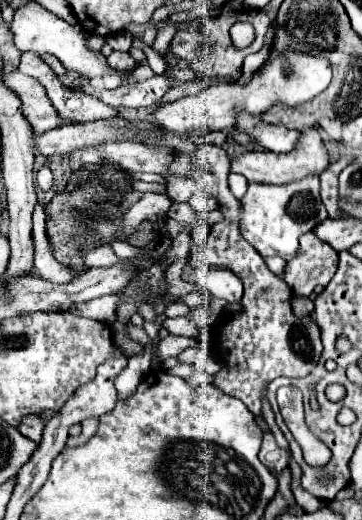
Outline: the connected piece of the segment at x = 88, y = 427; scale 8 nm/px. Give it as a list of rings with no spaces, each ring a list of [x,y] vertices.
[[[88,417],[80,425],[82,425],[82,433],[78,437],[74,437],[74,439],[68,439],[68,445],[80,445],[86,439],[90,439],[92,433],[98,429],[98,417]]]

